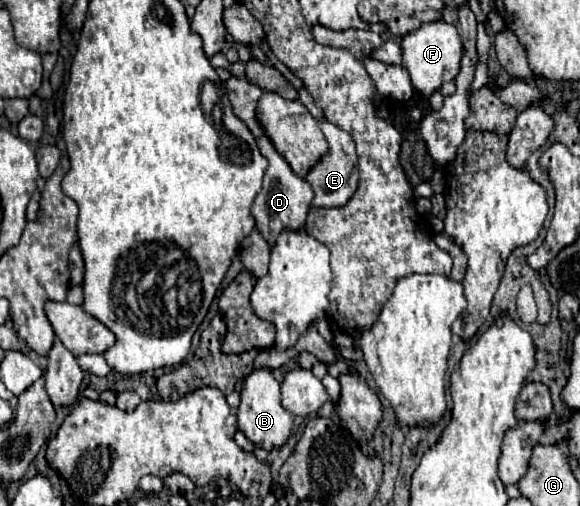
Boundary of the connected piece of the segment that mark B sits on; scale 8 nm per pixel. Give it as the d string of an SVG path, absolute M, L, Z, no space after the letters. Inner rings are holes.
M255 369L243 379L237 423L245 437L251 443L263 447L265 451L271 451L273 447L281 447L283 443L287 443L293 427L293 415L281 405L281 383L273 377L269 369Z

